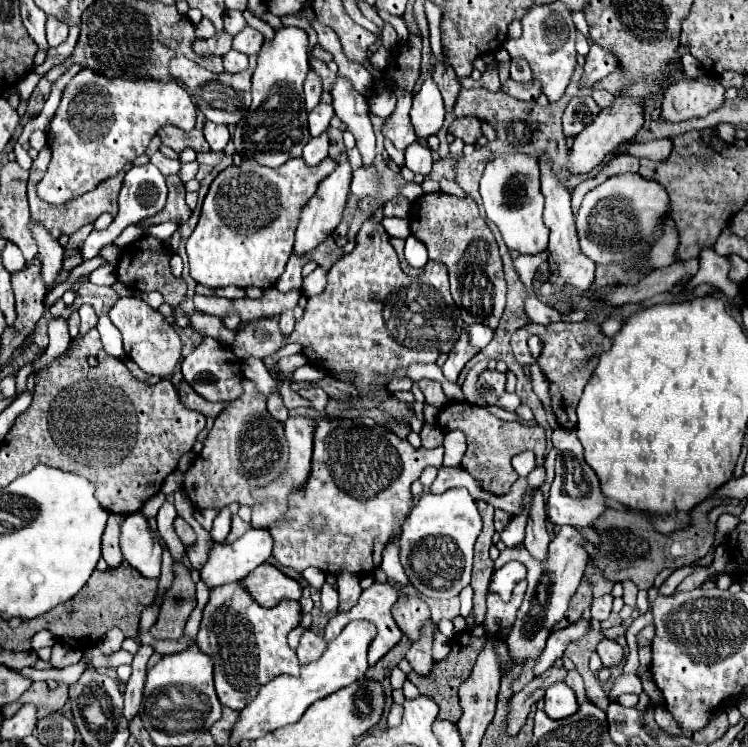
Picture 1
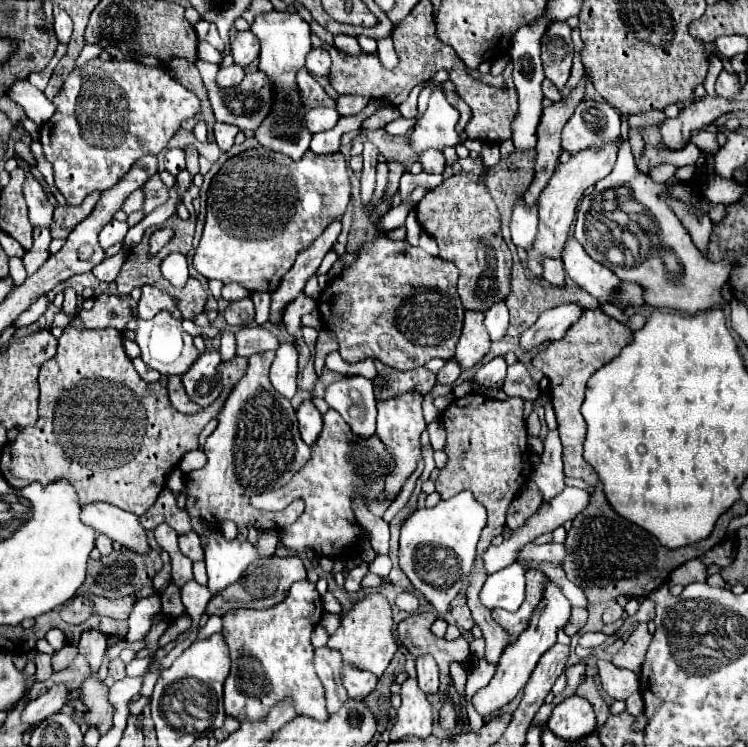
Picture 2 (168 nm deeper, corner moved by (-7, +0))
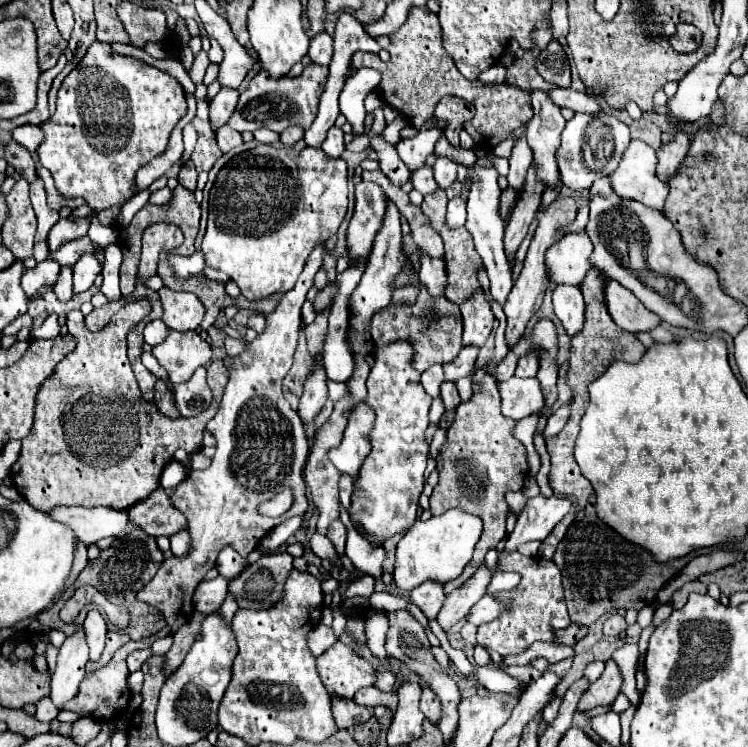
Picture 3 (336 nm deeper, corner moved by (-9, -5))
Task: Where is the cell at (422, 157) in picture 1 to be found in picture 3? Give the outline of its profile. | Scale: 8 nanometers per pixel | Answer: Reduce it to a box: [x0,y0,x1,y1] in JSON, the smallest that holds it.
[433,157,457,189]

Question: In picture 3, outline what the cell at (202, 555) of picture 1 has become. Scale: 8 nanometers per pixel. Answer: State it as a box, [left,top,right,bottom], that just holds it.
[171,531,189,557]

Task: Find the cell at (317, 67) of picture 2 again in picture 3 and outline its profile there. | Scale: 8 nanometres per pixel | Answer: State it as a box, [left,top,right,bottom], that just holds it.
[309,31,333,65]

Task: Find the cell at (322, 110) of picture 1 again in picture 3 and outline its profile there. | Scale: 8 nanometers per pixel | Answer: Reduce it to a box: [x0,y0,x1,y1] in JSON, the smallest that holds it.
[279,127,303,147]

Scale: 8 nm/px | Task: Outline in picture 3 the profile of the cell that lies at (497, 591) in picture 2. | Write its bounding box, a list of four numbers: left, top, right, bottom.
[465,595,505,625]

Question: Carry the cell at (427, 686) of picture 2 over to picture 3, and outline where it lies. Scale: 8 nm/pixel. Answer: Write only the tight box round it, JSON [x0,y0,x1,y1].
[421,689,441,725]

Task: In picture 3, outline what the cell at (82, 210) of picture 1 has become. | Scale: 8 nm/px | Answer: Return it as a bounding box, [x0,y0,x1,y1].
[49,219,87,251]

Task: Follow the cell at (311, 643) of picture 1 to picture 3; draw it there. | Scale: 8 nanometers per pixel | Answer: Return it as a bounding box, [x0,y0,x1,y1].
[333,699,371,729]

